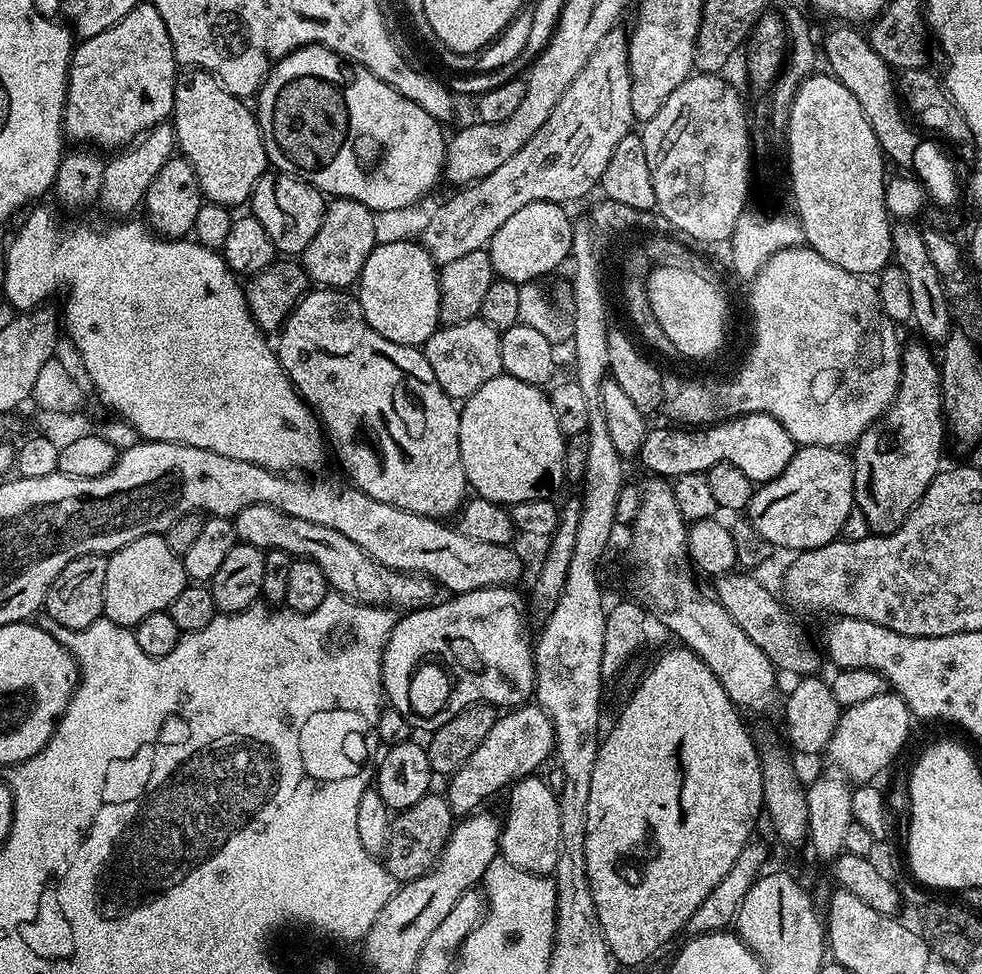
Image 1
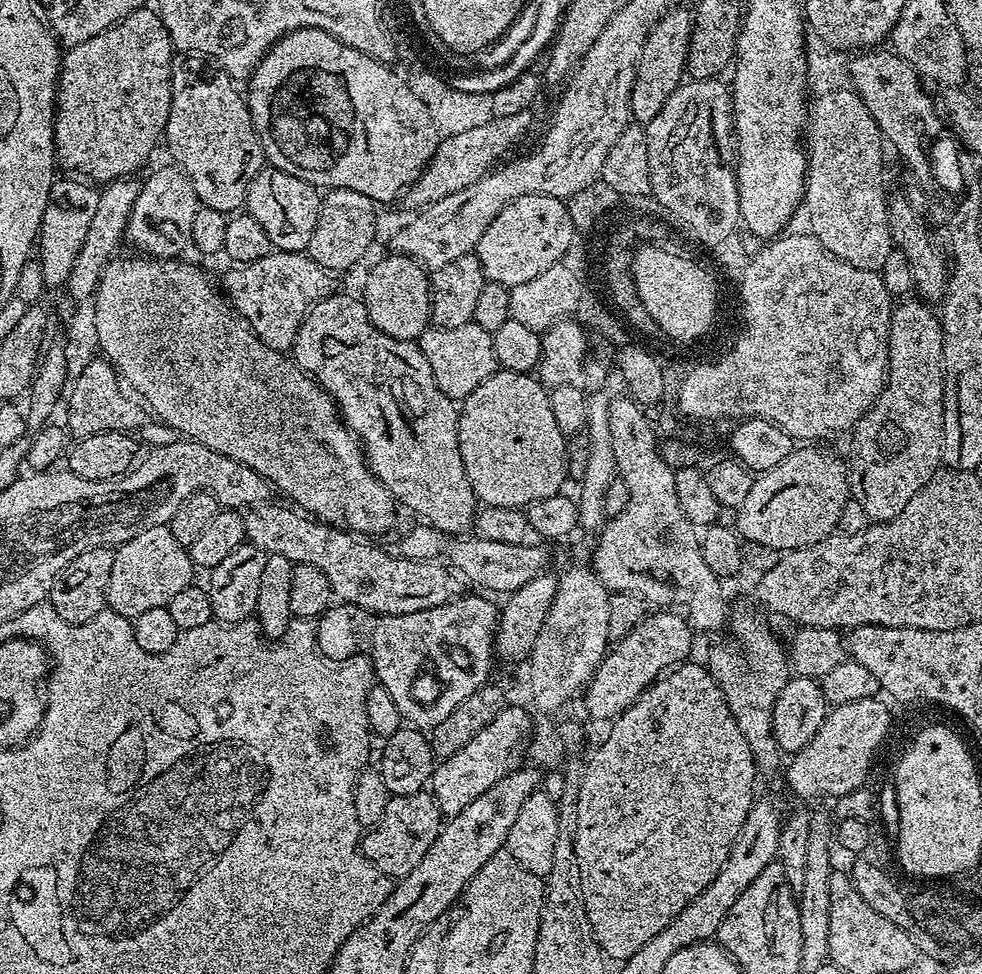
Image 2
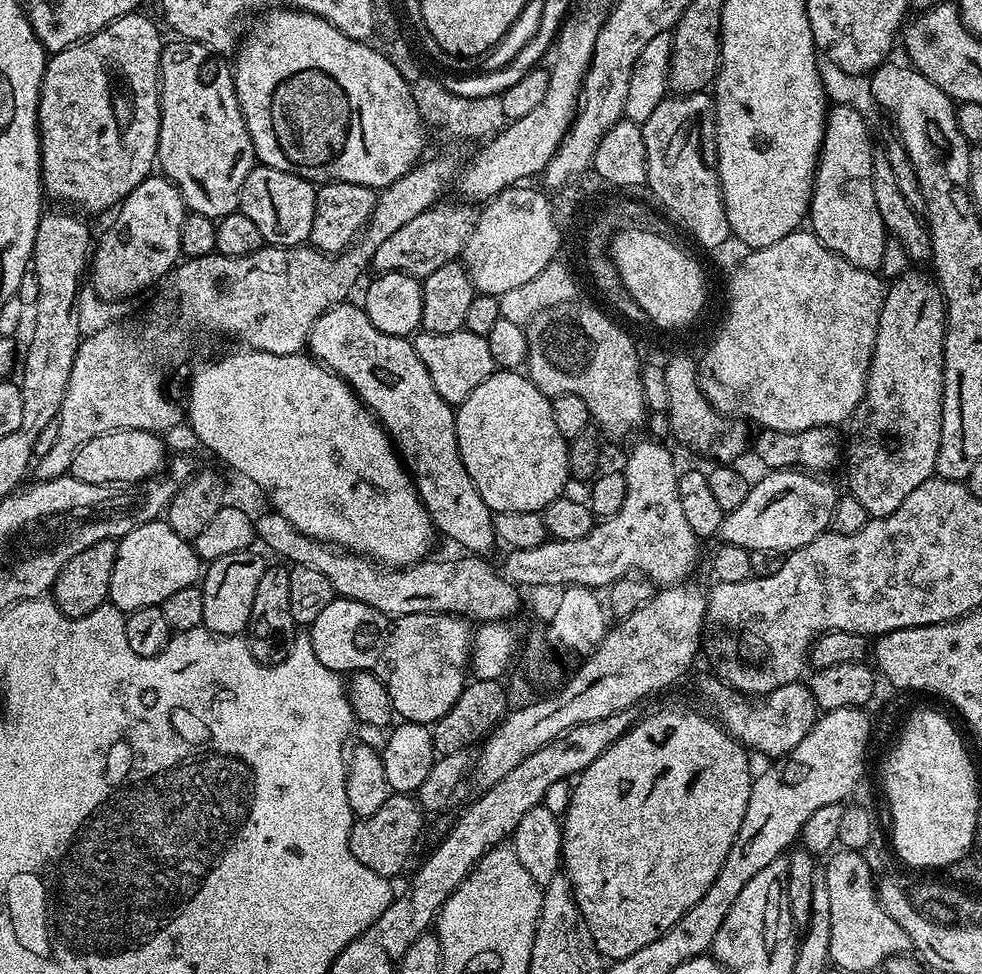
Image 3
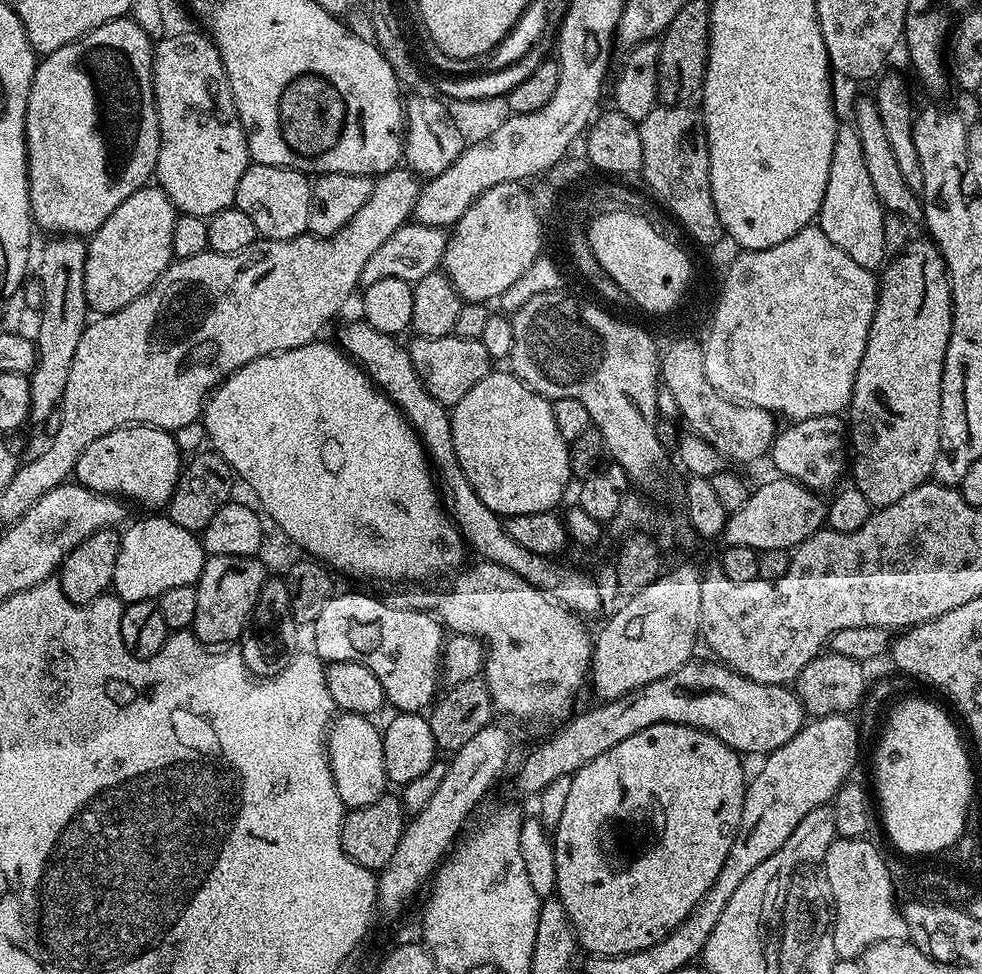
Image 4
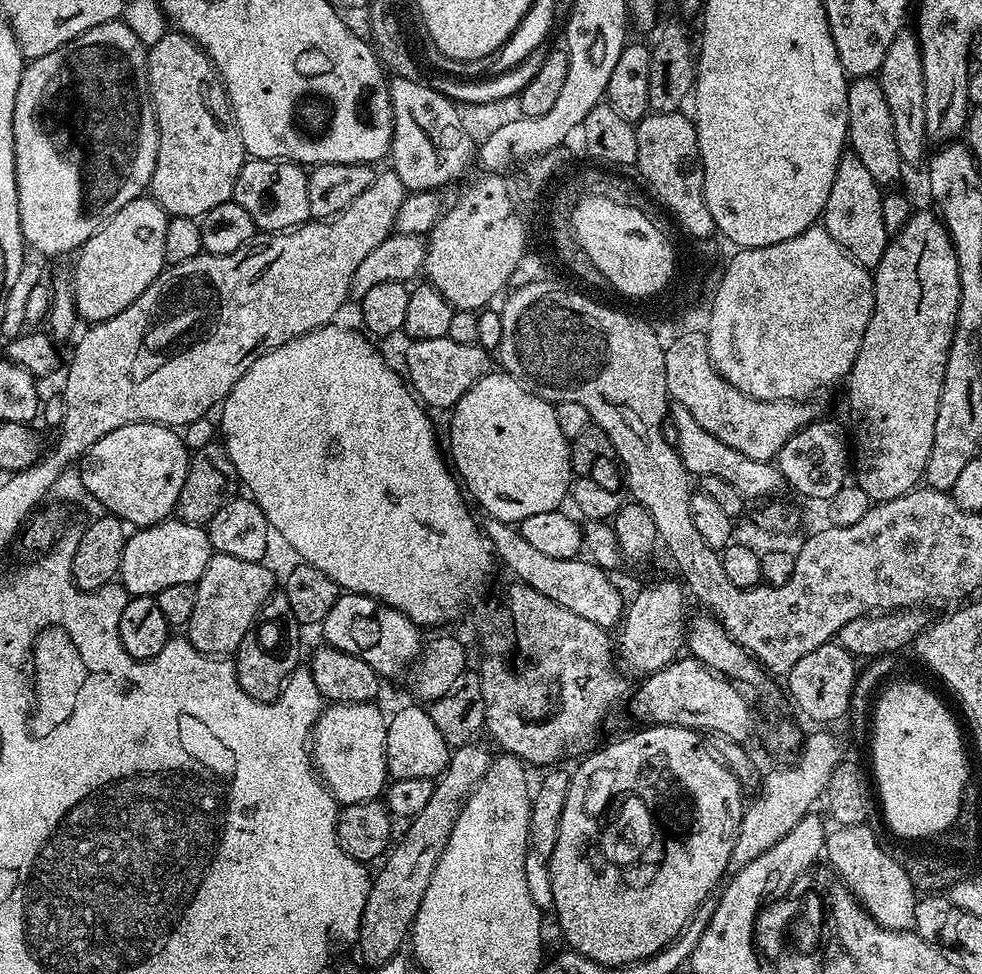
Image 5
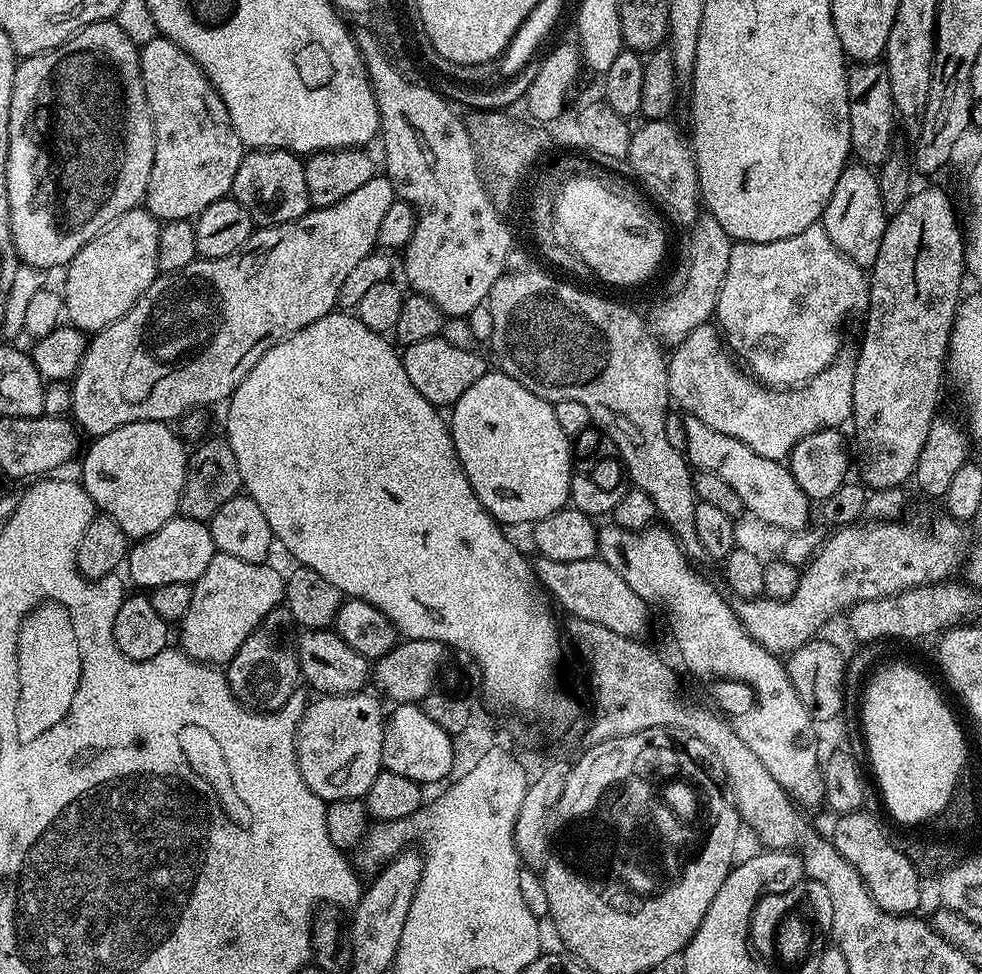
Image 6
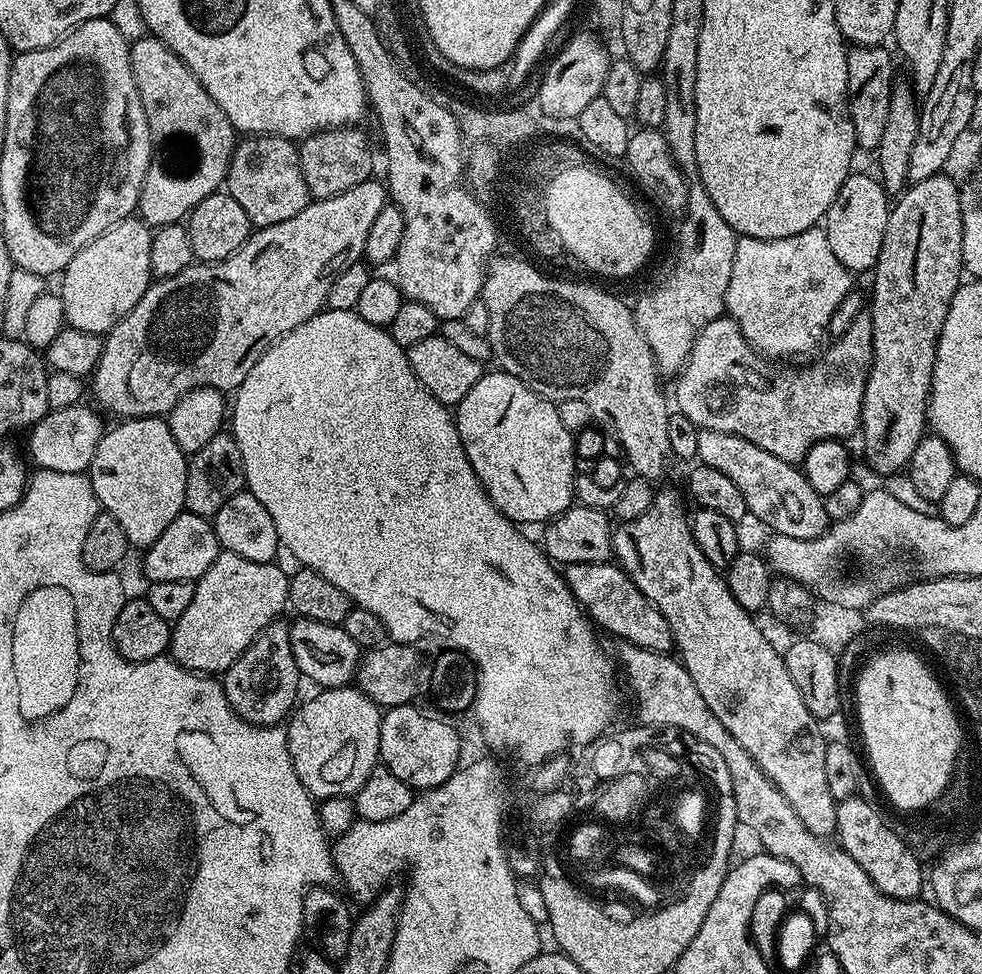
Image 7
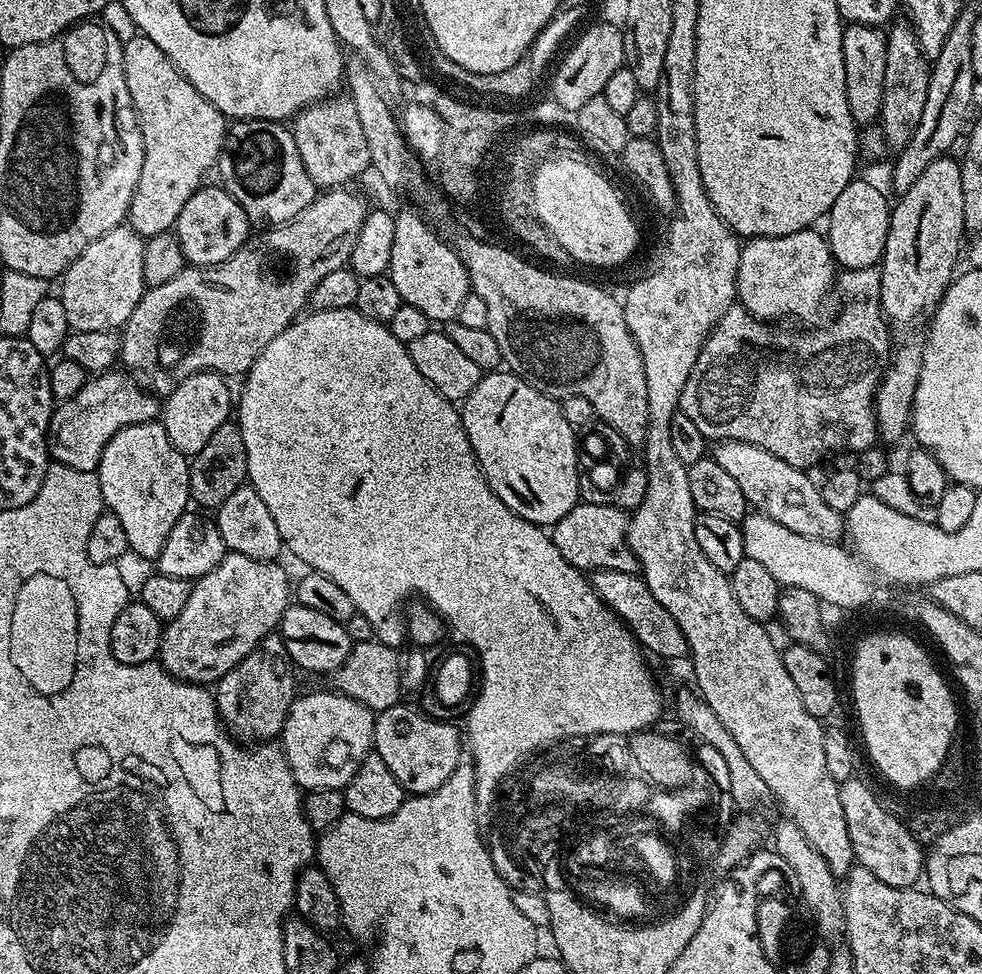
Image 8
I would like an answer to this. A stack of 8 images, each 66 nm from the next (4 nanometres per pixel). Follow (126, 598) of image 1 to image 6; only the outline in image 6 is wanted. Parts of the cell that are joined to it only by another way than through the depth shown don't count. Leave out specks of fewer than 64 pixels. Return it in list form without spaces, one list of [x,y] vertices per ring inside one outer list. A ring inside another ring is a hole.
[[[177,514],[173,520],[166,522],[162,530],[135,541],[129,547],[126,557],[127,579],[137,584],[137,589],[151,590],[158,586],[167,586],[170,582],[195,584],[196,579],[210,566],[210,558],[216,555],[214,538],[207,523],[203,520],[191,520]]]

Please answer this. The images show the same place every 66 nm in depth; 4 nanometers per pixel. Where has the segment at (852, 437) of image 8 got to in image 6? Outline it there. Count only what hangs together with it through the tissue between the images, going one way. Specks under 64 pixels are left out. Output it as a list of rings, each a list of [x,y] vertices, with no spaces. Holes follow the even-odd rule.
[[[709,322],[698,326],[680,344],[671,349],[668,362],[668,394],[685,409],[687,415],[698,418],[710,426],[710,430],[718,430],[718,434],[730,434],[730,438],[738,438],[738,442],[746,442],[754,454],[762,454],[762,458],[770,458],[781,462],[787,461],[791,452],[802,438],[824,431],[827,428],[839,429],[852,419],[852,403],[854,402],[854,370],[856,357],[848,350],[841,351],[834,363],[822,374],[818,374],[807,384],[795,390],[777,390],[767,387],[753,378],[730,355],[722,333],[715,323]]]

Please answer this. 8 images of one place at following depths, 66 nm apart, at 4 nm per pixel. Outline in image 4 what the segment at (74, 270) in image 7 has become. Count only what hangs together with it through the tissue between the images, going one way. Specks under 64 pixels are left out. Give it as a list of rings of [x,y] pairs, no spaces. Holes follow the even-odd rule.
[[[145,186],[130,194],[130,198],[102,222],[100,229],[91,233],[87,241],[84,289],[86,302],[93,313],[122,310],[158,282],[174,259],[172,243],[177,215],[176,207],[159,186]]]

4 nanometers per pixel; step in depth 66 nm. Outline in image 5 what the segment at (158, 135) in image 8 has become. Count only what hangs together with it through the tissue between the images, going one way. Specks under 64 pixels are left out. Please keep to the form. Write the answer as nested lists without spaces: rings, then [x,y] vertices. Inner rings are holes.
[[[169,30],[162,34],[160,41],[147,49],[147,54],[148,93],[160,135],[150,195],[162,205],[169,217],[203,218],[210,210],[214,210],[214,206],[222,206],[222,202],[232,199],[234,182],[246,159],[236,119],[232,117],[232,103],[228,101],[224,83],[220,81],[212,59],[185,32]]]

